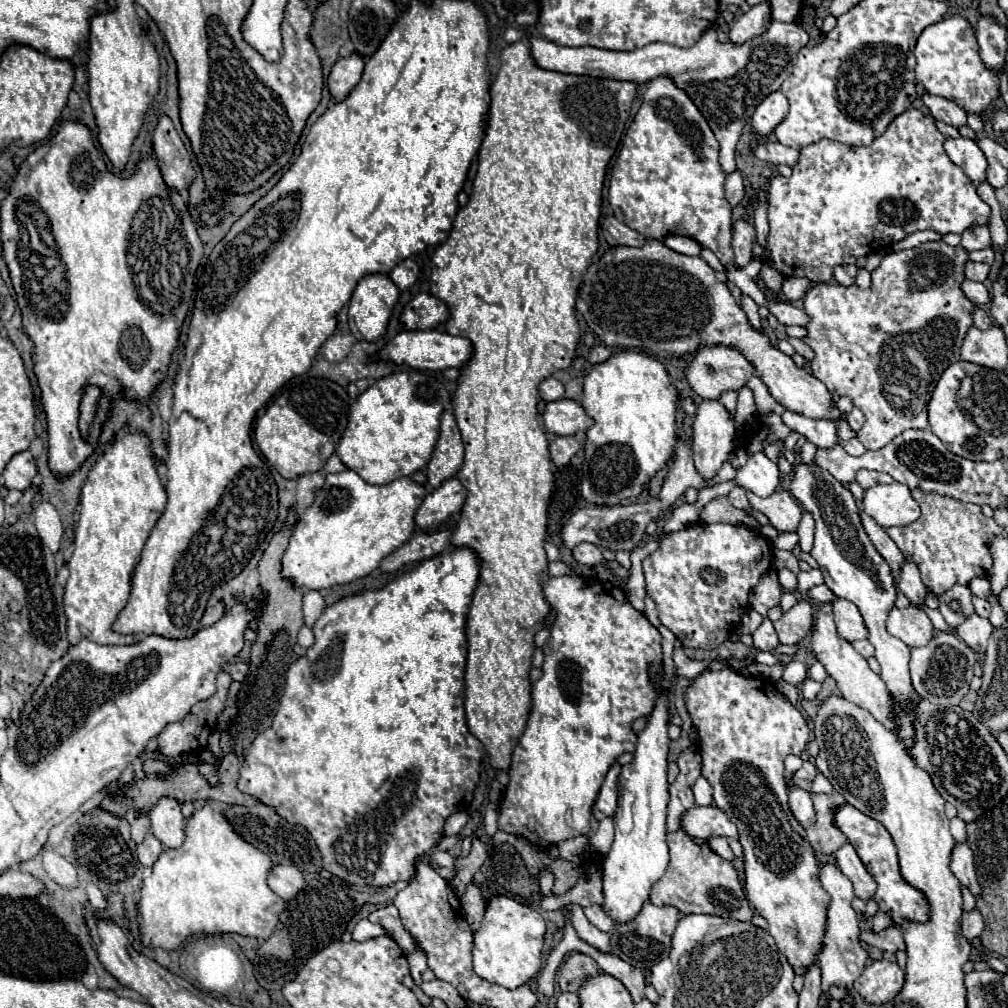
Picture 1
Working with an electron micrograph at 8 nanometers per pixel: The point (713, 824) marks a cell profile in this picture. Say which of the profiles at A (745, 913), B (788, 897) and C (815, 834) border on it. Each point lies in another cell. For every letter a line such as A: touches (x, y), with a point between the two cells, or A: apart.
A: touches (692, 836)
B: touches (728, 818)
C: apart

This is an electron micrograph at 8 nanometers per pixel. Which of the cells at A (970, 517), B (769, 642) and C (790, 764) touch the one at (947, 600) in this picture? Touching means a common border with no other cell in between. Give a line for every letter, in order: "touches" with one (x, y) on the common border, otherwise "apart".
A: touches (952, 586)
B: apart
C: apart

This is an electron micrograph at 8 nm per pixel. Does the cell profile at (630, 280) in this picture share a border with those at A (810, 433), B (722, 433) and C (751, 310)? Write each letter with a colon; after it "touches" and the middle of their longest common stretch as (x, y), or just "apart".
A: touches (808, 416)
B: apart
C: touches (747, 318)

